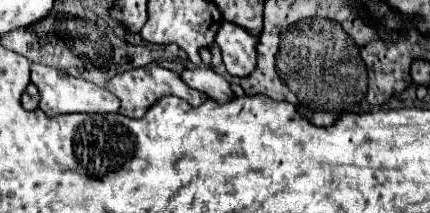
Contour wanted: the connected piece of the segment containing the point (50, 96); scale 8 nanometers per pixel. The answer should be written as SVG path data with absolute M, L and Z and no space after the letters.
M32 64L32 82L38 86L40 90L40 104L38 108L46 114L46 116L60 116L60 114L74 114L74 112L118 112L120 104L118 98L108 92L106 88L100 88L88 80L80 80L74 78L70 74L64 74L60 70L54 70L50 66L42 66L42 64Z

